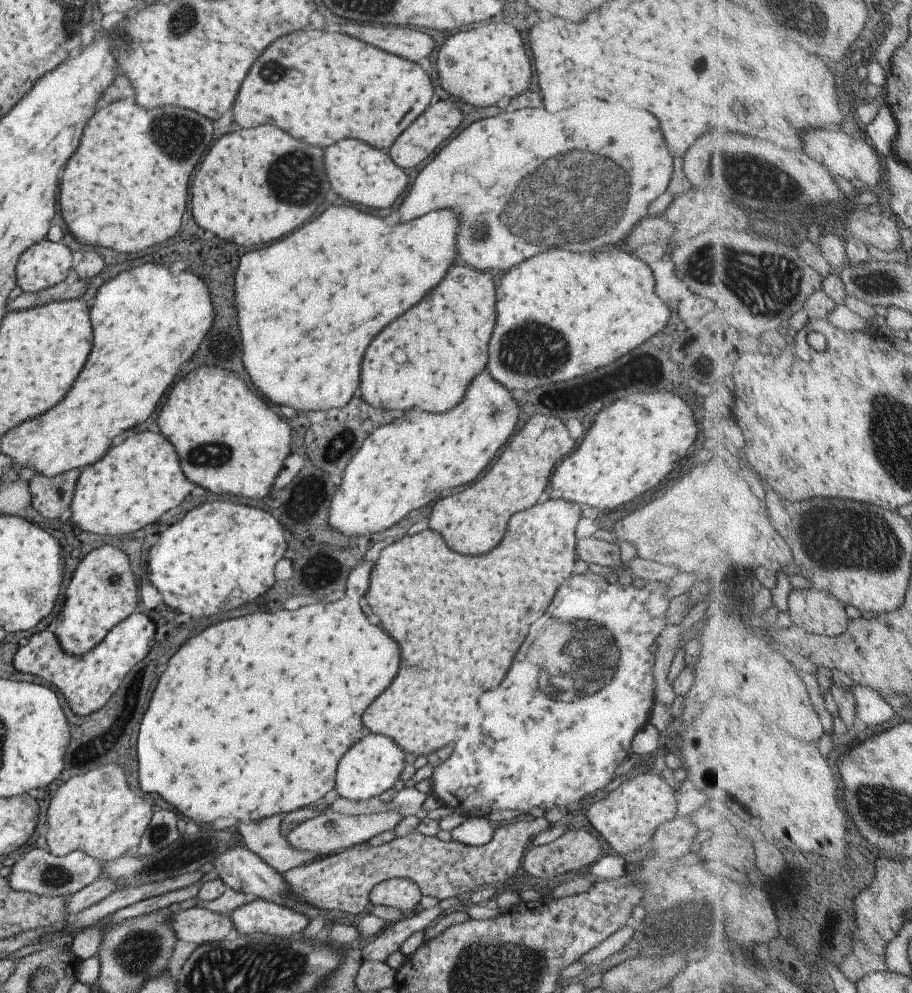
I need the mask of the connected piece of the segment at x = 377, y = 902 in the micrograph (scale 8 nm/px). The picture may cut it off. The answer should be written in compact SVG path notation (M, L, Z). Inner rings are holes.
M394 878L377 883L368 894L371 906L387 906L410 915L421 900L417 885L409 879Z

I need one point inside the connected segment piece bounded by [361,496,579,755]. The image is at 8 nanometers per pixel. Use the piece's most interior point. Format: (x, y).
(458, 620)

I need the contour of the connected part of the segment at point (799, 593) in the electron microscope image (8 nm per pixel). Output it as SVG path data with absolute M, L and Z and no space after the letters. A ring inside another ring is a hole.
M794 588L788 599L793 624L814 635L841 636L851 622L845 605L829 592Z

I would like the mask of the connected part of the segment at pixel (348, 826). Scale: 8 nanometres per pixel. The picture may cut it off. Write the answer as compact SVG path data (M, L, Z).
M327 811L296 825L286 835L287 844L297 852L305 851L314 855L337 853L341 848L348 849L354 844L365 843L371 836L392 828L401 817L393 811L369 816L348 816Z

